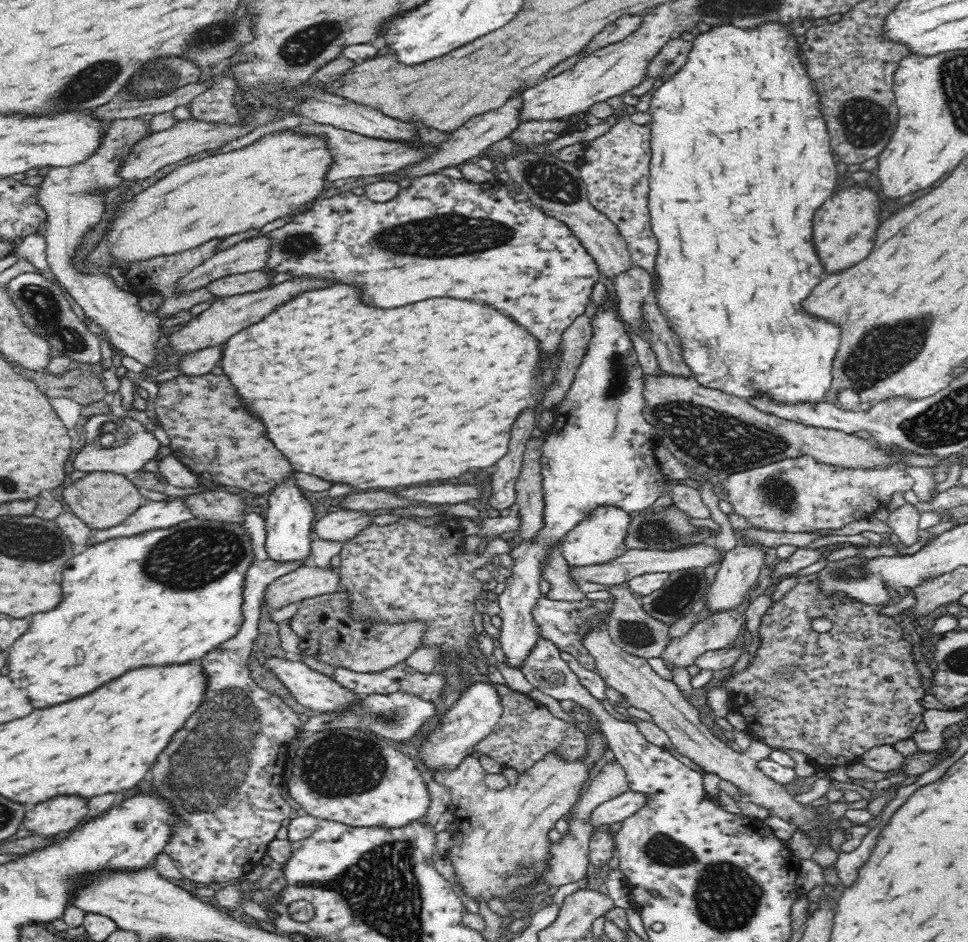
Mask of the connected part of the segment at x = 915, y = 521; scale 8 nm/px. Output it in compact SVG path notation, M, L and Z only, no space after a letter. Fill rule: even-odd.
M908 502L890 512L885 521L891 528L889 535L891 535L895 545L909 547L918 540L918 530L921 529L919 520L920 512Z

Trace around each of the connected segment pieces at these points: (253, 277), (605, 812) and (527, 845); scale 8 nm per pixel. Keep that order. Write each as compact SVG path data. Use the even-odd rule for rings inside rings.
M264 270L246 272L214 280L207 284L206 289L216 298L244 294L245 292L256 292L270 284L270 277Z
M623 792L620 796L611 798L594 808L590 816L591 826L602 828L617 822L622 823L626 818L639 812L644 802L648 802L648 795L644 793Z
M592 730L587 736L588 756L578 761L568 761L555 752L548 752L546 758L537 760L527 771L518 773L518 781L514 786L508 785L502 790L492 790L484 783L484 772L478 756L471 753L462 760L454 770L438 770L432 778L449 788L451 796L451 812L455 816L456 826L453 832L454 845L444 856L451 860L455 868L457 883L465 894L475 900L484 898L487 902L492 898L499 898L503 903L511 900L507 898L520 887L533 885L547 871L549 859L548 832L555 828L556 822L575 805L580 796L580 789L588 780L588 772L606 752L607 739L604 733Z

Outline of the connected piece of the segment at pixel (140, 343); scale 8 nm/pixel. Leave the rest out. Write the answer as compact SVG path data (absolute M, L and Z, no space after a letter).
M150 117L114 118L108 121L104 125L102 146L86 158L86 162L51 168L39 184L35 196L48 215L42 236L46 243L47 262L55 278L65 286L86 316L101 326L116 348L146 367L156 364L156 342L161 336L163 319L155 313L144 311L138 304L138 296L120 289L109 274L94 274L76 268L74 256L78 254L87 232L100 222L108 190L123 181L117 172L123 167L121 164L132 150L132 145L150 134Z

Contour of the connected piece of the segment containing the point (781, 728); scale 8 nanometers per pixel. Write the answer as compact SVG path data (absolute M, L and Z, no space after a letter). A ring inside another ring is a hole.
M809 579L798 581L798 583L788 591L781 600L775 602L766 610L759 624L759 645L754 660L748 666L733 677L724 677L718 685L724 685L728 690L729 704L731 710L742 714L745 719L745 732L750 734L753 741L764 742L772 748L789 748L798 750L806 755L808 762L812 765L828 770L832 766L842 765L845 767L853 764L855 760L876 746L884 744L895 745L906 738L912 738L912 734L917 730L922 730L923 713L926 709L922 707L920 701L926 696L921 677L922 675L912 661L912 644L901 636L905 634L902 625L896 623L896 616L879 615L881 604L862 604L857 600L852 600L842 594L833 594L819 588L819 582ZM815 618L828 618L832 622L832 628L828 632L820 633L812 628L812 620Z

